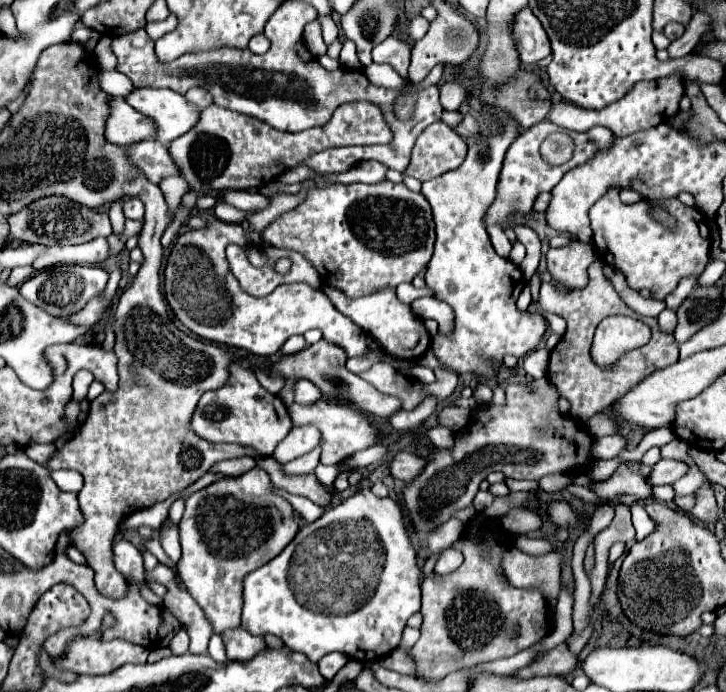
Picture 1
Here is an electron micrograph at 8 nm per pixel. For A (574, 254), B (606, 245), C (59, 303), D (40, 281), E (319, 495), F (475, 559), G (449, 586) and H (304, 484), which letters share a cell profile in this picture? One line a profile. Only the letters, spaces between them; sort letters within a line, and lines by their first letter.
A
B
C D
E H
F G

